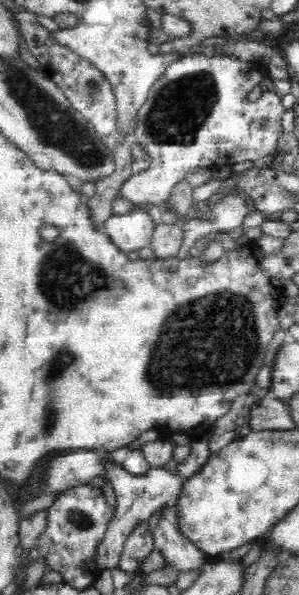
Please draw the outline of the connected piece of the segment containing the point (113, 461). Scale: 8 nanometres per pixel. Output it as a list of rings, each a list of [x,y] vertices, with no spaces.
[[[209,441],[193,442],[189,454],[185,454],[187,458],[177,464],[175,472],[166,470],[164,467],[150,468],[149,472],[143,476],[127,474],[119,461],[119,455],[116,455],[114,452],[103,450],[97,451],[97,453],[98,460],[100,460],[100,465],[102,466],[103,476],[107,481],[111,482],[117,498],[117,506],[113,512],[112,520],[104,535],[103,542],[97,548],[97,564],[100,566],[100,570],[103,570],[113,569],[118,566],[129,529],[137,521],[149,519],[152,514],[161,511],[161,508],[166,504],[175,503],[181,496],[185,482],[187,482],[189,477],[195,476],[195,473],[199,472],[204,464],[207,464],[207,460],[209,460],[212,453]]]

